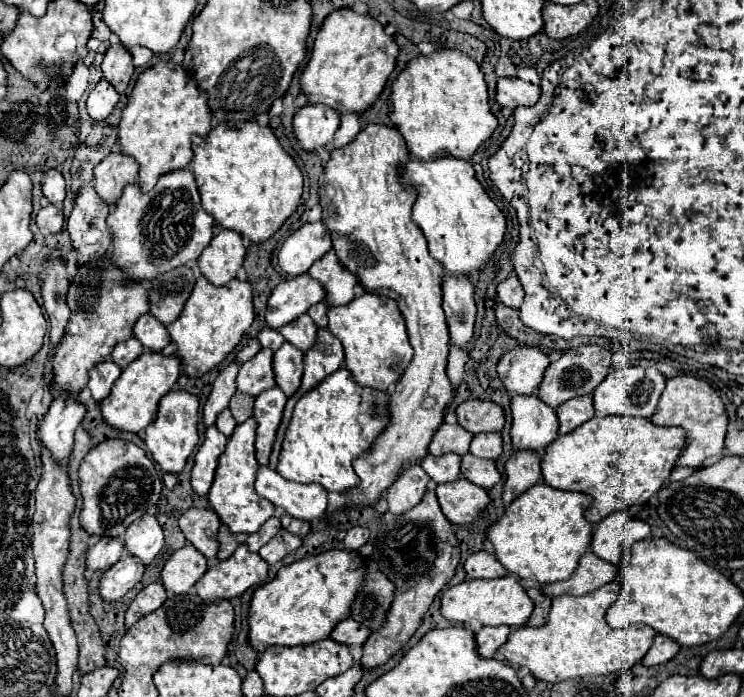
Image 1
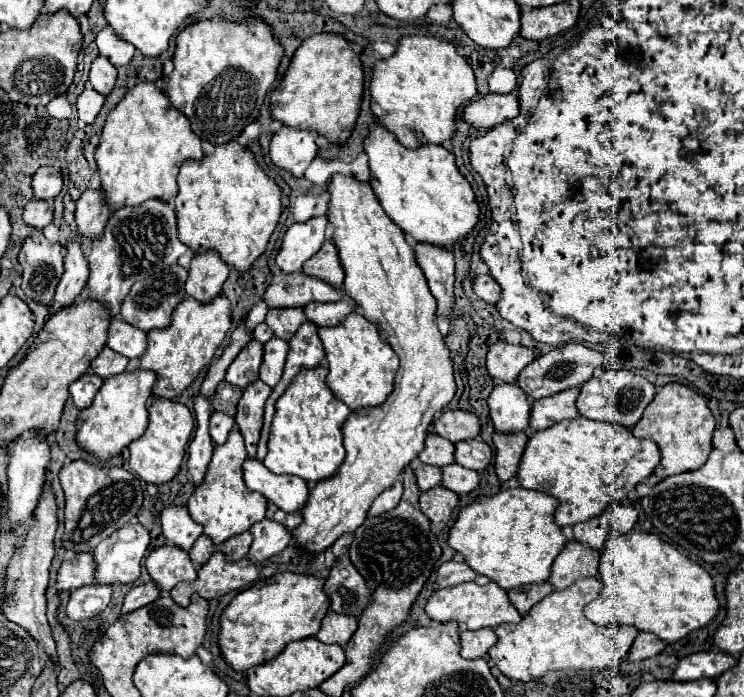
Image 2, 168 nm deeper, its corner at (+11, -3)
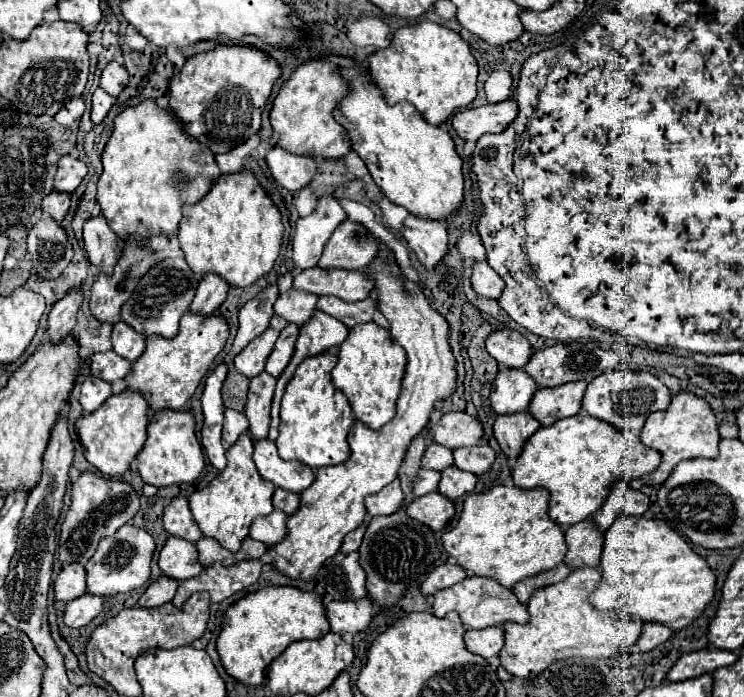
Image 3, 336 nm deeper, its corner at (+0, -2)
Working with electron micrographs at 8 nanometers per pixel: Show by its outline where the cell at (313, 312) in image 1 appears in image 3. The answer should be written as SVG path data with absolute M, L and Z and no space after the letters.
M319 297L317 309L329 313L331 317L339 319L347 327L355 327L359 323L371 321L371 317L375 313L375 301L371 297L367 297L363 301L347 303L347 301L341 301L339 297Z

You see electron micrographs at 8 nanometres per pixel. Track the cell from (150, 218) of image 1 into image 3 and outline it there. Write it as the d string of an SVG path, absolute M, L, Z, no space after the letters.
M159 235L159 237L153 237L151 243L147 247L135 247L133 241L125 243L125 249L123 249L123 255L121 259L117 261L115 265L115 271L113 275L99 275L97 281L93 283L91 287L91 299L89 299L89 311L91 315L101 321L101 323L117 323L121 317L119 317L119 311L121 311L121 305L131 297L135 285L139 283L139 279L147 273L149 267L155 265L155 253L165 249L169 245L169 237L165 235Z

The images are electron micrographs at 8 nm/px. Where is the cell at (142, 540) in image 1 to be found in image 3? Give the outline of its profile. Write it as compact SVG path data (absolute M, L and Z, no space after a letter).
M127 523L123 529L119 529L115 535L101 539L95 555L87 561L85 571L87 571L87 593L91 595L117 595L117 593L127 593L143 583L147 583L151 575L151 559L155 551L155 541L153 537L145 531L139 529L131 523Z

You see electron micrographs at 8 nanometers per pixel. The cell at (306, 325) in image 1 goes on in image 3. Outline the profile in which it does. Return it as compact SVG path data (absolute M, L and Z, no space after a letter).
M289 289L279 295L279 299L275 303L275 313L279 317L287 319L289 323L303 325L313 315L315 303L317 303L317 295Z

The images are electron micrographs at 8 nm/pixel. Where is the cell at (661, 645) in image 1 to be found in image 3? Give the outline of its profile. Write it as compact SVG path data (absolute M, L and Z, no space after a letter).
M643 623L643 631L637 639L637 647L645 653L645 651L651 651L653 647L665 643L669 637L671 637L671 629L669 627L663 627L659 623Z

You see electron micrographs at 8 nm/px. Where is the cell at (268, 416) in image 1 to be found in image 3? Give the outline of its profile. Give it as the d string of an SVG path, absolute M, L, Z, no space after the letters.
M267 371L259 373L251 379L247 403L245 403L245 417L249 419L249 433L253 439L265 439L269 429L269 411L271 411L271 399L275 391L275 377L267 375Z

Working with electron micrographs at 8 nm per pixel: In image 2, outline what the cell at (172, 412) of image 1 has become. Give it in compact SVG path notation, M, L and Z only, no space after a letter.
M152 398L148 412L150 412L150 422L148 422L146 432L128 446L130 448L130 466L142 480L160 486L164 482L170 482L178 474L186 444L188 444L192 428L194 428L194 420L192 420L190 410L184 404L172 402L166 398Z

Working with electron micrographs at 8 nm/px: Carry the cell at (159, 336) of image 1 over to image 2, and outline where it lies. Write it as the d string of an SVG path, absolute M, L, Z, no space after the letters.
M116 318L108 328L108 342L112 350L124 354L126 358L140 358L146 352L148 336L140 332L140 328L132 328L132 324Z

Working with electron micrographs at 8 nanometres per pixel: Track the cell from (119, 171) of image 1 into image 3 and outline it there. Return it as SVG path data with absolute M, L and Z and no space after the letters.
M101 215L85 221L83 247L87 251L89 263L95 265L99 273L111 275L115 263L121 257L121 245L117 245L117 235Z

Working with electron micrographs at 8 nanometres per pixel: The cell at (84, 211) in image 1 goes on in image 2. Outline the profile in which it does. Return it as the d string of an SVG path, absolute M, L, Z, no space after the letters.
M74 232L74 238L64 246L64 274L56 286L54 306L64 308L70 306L82 292L88 282L88 260L84 254L84 238Z

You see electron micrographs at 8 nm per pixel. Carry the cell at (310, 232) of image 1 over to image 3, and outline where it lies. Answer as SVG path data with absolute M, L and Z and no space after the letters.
M321 195L315 211L295 223L295 235L291 241L295 265L301 269L315 267L325 243L345 217L347 213L333 195Z

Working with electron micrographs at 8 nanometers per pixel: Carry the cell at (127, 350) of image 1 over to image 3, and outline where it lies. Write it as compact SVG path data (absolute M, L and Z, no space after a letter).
M105 351L105 353L91 355L89 369L91 369L91 375L113 383L117 379L123 379L131 371L131 361L115 355L115 351Z

